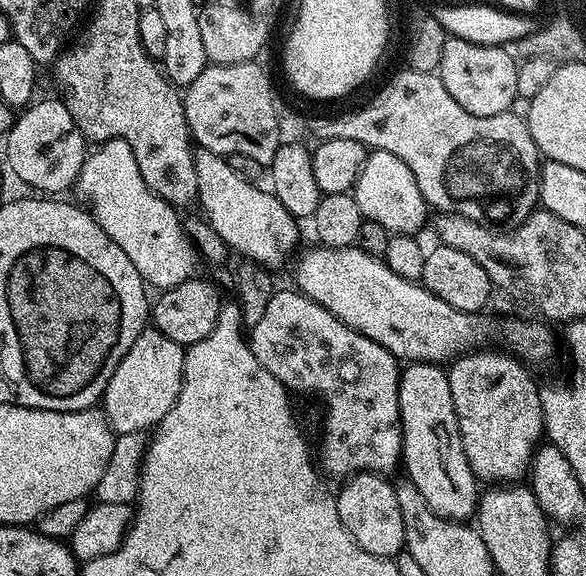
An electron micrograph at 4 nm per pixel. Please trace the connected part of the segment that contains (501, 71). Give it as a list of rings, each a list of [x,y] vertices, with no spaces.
[[[449,37],[437,68],[439,80],[449,89],[449,97],[477,117],[493,117],[512,110],[517,103],[517,69],[519,63],[506,46],[474,44]]]

